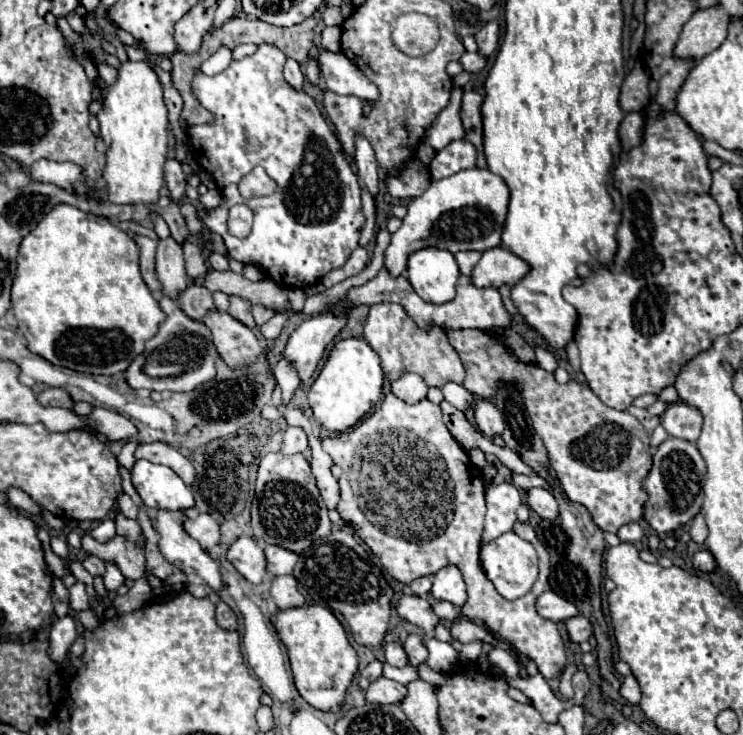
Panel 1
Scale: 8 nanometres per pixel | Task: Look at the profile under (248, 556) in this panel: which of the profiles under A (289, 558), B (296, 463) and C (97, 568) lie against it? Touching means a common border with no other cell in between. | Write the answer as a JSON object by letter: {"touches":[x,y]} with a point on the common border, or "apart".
{"A":{"touches":[266,558]},"B":{"touches":[254,537]},"C":"apart"}

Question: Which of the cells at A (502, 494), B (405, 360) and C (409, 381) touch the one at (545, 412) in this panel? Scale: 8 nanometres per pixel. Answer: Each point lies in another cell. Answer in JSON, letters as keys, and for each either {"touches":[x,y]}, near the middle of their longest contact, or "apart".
{"A":"apart","B":{"touches":[457,355]},"C":"apart"}

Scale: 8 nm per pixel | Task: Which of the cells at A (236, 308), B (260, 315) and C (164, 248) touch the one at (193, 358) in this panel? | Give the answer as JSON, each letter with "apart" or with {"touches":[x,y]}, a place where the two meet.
{"A":"apart","B":"apart","C":{"touches":[168,296]}}

